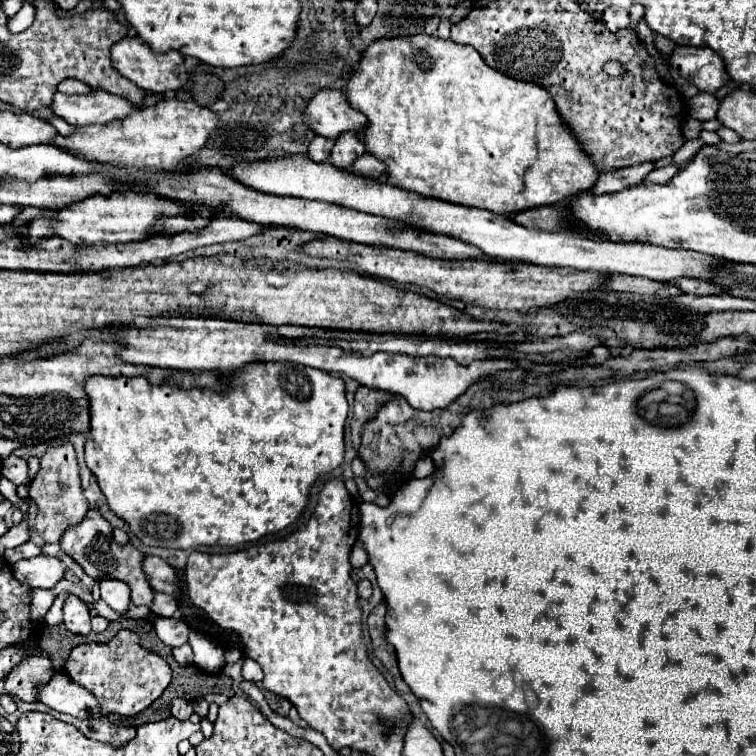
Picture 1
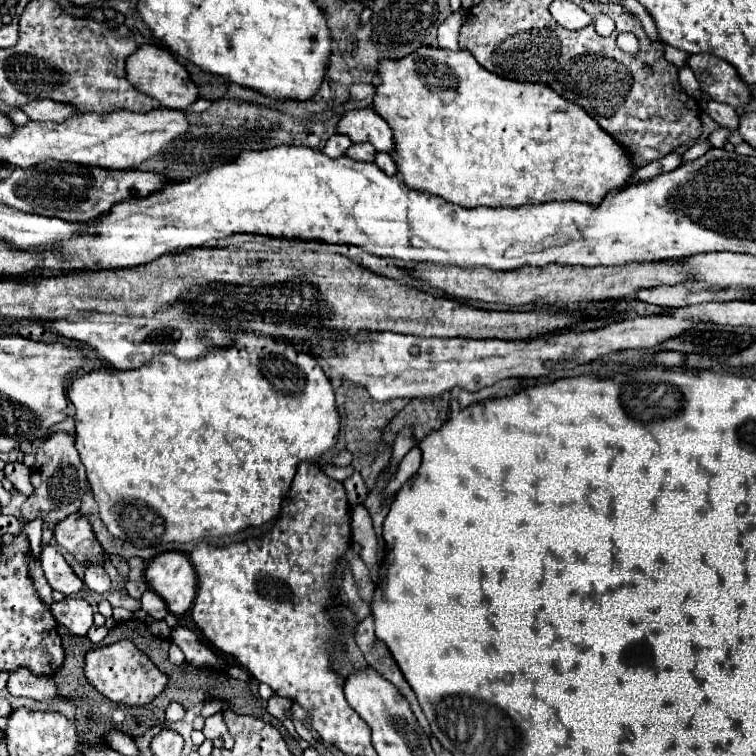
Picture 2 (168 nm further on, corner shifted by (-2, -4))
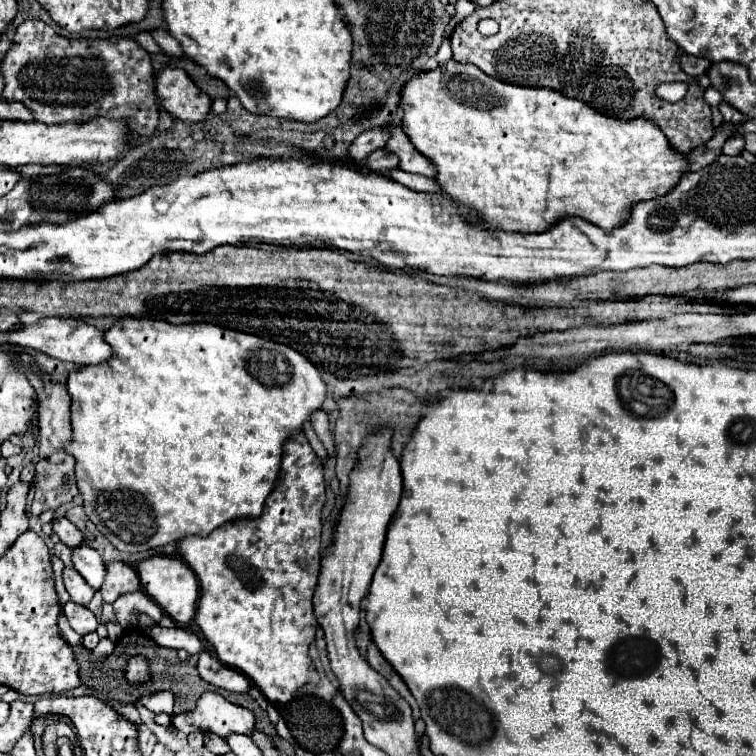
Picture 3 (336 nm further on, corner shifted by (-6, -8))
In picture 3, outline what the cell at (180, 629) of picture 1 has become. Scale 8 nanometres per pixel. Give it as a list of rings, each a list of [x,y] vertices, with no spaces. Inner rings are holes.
[[[205,651],[199,655],[197,669],[199,669],[201,679],[215,685],[215,687],[221,687],[221,689],[227,689],[227,691],[233,691],[233,693],[247,693],[249,687],[251,687],[249,679],[243,673],[239,673],[233,667],[223,665],[221,661],[213,659]]]

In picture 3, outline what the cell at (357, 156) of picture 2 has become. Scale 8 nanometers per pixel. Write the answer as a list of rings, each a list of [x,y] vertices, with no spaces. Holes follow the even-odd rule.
[[[379,149],[379,151],[373,151],[367,161],[365,161],[365,167],[369,171],[391,171],[399,165],[399,157],[395,157],[395,153],[387,151],[387,149]]]

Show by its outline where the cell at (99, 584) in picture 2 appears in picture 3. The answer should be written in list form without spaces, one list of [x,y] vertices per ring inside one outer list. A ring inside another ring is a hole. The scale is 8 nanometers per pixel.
[[[79,545],[71,549],[71,561],[73,567],[85,577],[85,581],[93,589],[101,589],[105,577],[105,563],[95,549],[91,549],[89,545]]]

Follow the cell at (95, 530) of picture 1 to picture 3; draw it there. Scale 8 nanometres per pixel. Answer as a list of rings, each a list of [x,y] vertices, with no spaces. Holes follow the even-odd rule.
[[[57,517],[57,519],[53,519],[51,525],[53,525],[53,533],[57,533],[59,539],[61,539],[67,547],[77,547],[77,545],[83,543],[83,535],[81,535],[81,531],[79,531],[71,521],[67,521],[65,517]]]

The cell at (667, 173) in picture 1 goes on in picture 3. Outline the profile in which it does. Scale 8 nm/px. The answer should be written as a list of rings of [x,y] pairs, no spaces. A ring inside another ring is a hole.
[[[741,135],[731,137],[731,139],[725,143],[725,147],[723,147],[723,153],[725,153],[725,155],[741,155],[743,151],[745,151],[745,141],[743,141]]]

